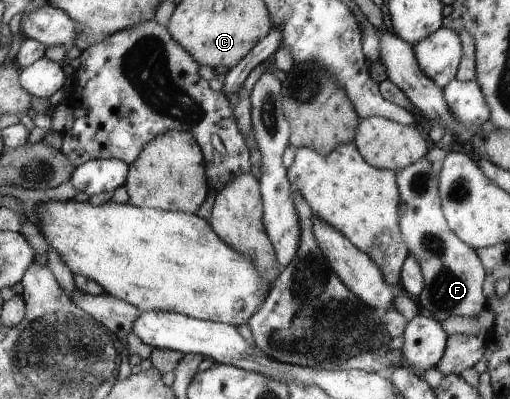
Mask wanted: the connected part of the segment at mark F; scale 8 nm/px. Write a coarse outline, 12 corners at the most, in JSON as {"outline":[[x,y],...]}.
{"outline":[[426,157],[395,172],[399,226],[434,320],[487,307],[477,250],[450,231]]}

